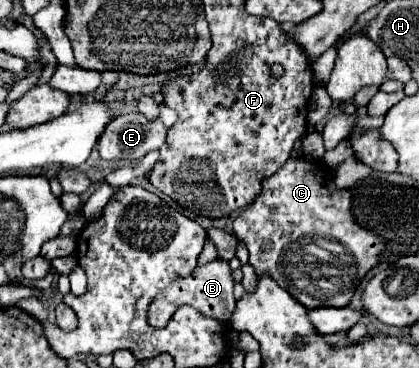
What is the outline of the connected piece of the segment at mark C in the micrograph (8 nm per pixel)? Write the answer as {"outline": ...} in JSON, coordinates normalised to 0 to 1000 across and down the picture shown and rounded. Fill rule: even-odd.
{"outline":[[[690,429],[671,462],[623,495],[623,527],[613,527],[613,543],[561,592],[556,630],[589,663],[594,712],[609,739],[642,739],[647,755],[704,815],[728,826],[733,842],[766,832],[828,832],[852,772],[876,734],[900,717],[900,696],[919,668],[909,647],[847,609],[838,582],[838,522],[800,511],[785,462],[766,462],[761,446],[728,429]],[[728,641],[800,647],[842,690],[842,712],[780,707],[780,696],[714,701],[723,696],[714,679],[709,701],[675,701],[680,679]]]}

